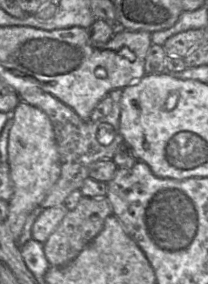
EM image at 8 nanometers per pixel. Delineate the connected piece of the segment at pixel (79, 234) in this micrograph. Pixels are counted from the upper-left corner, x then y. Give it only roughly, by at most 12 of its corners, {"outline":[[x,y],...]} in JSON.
{"outline":[[83,196],[43,244],[50,265],[75,259],[112,213]]}

